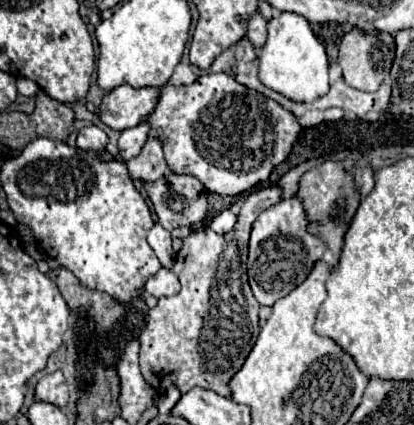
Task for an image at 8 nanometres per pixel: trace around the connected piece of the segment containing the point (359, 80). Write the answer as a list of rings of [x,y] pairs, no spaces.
[[[353,29],[343,35],[339,45],[339,65],[343,67],[343,81],[359,91],[377,91],[383,79],[387,77],[395,57],[395,41],[389,33],[363,35],[363,31]]]

